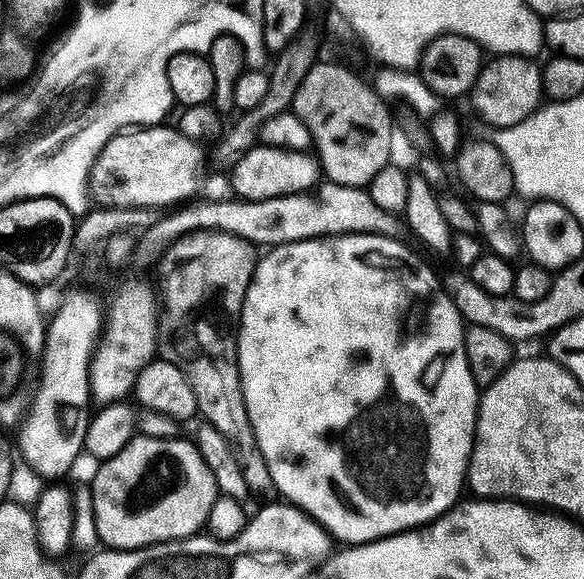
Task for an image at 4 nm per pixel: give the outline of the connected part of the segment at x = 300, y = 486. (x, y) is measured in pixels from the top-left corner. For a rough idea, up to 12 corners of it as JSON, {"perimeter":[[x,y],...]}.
{"perimeter":[[400,238],[274,246],[241,310],[282,500],[341,545],[462,498],[479,388]]}

